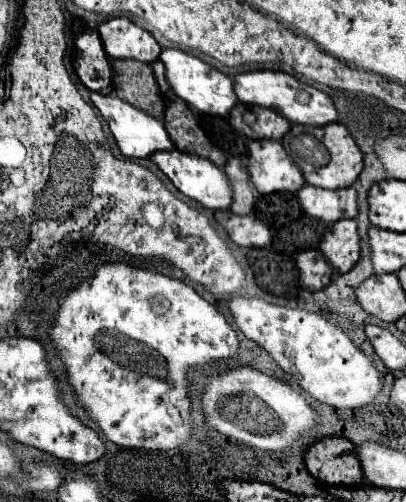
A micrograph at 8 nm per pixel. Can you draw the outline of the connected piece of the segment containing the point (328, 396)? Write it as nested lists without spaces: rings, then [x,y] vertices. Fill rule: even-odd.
[[[235,296],[229,302],[237,328],[259,344],[257,352],[279,364],[315,400],[333,408],[363,408],[381,394],[381,378],[373,362],[335,324],[315,312],[285,308],[259,298]]]

